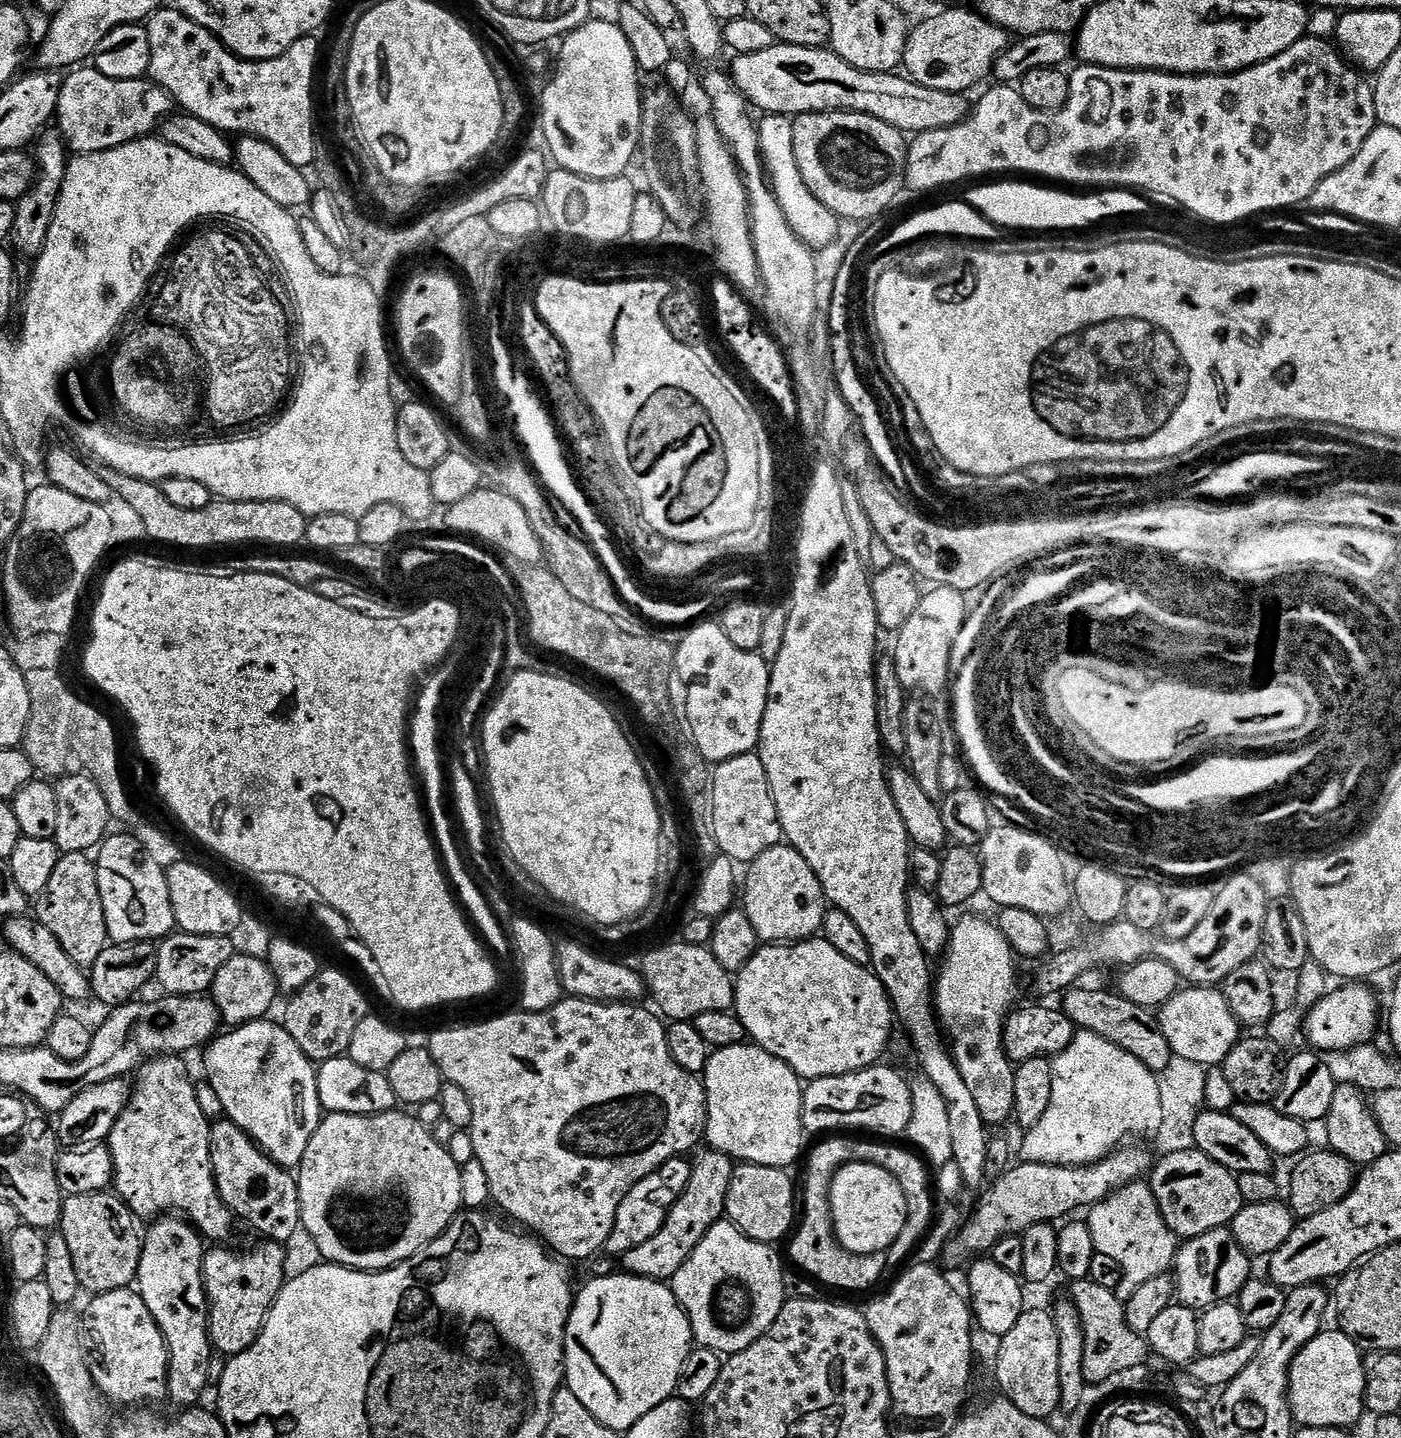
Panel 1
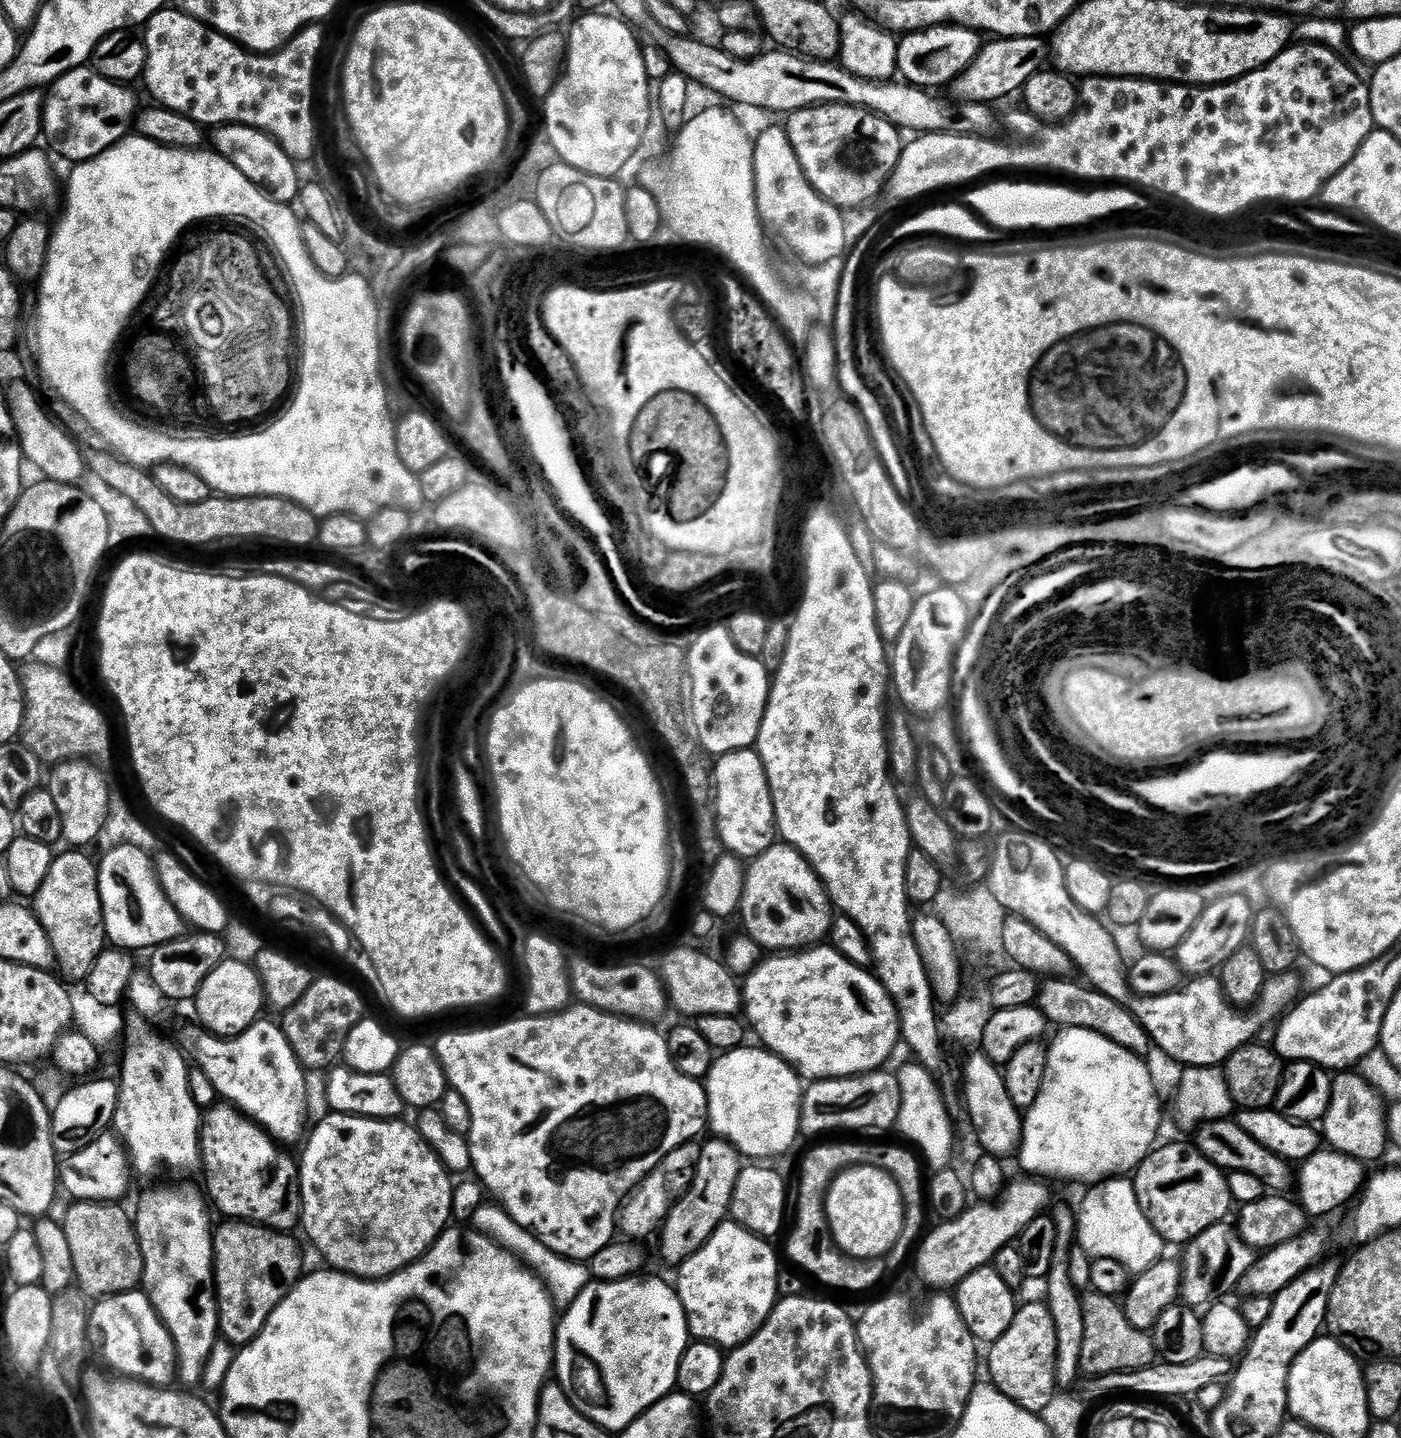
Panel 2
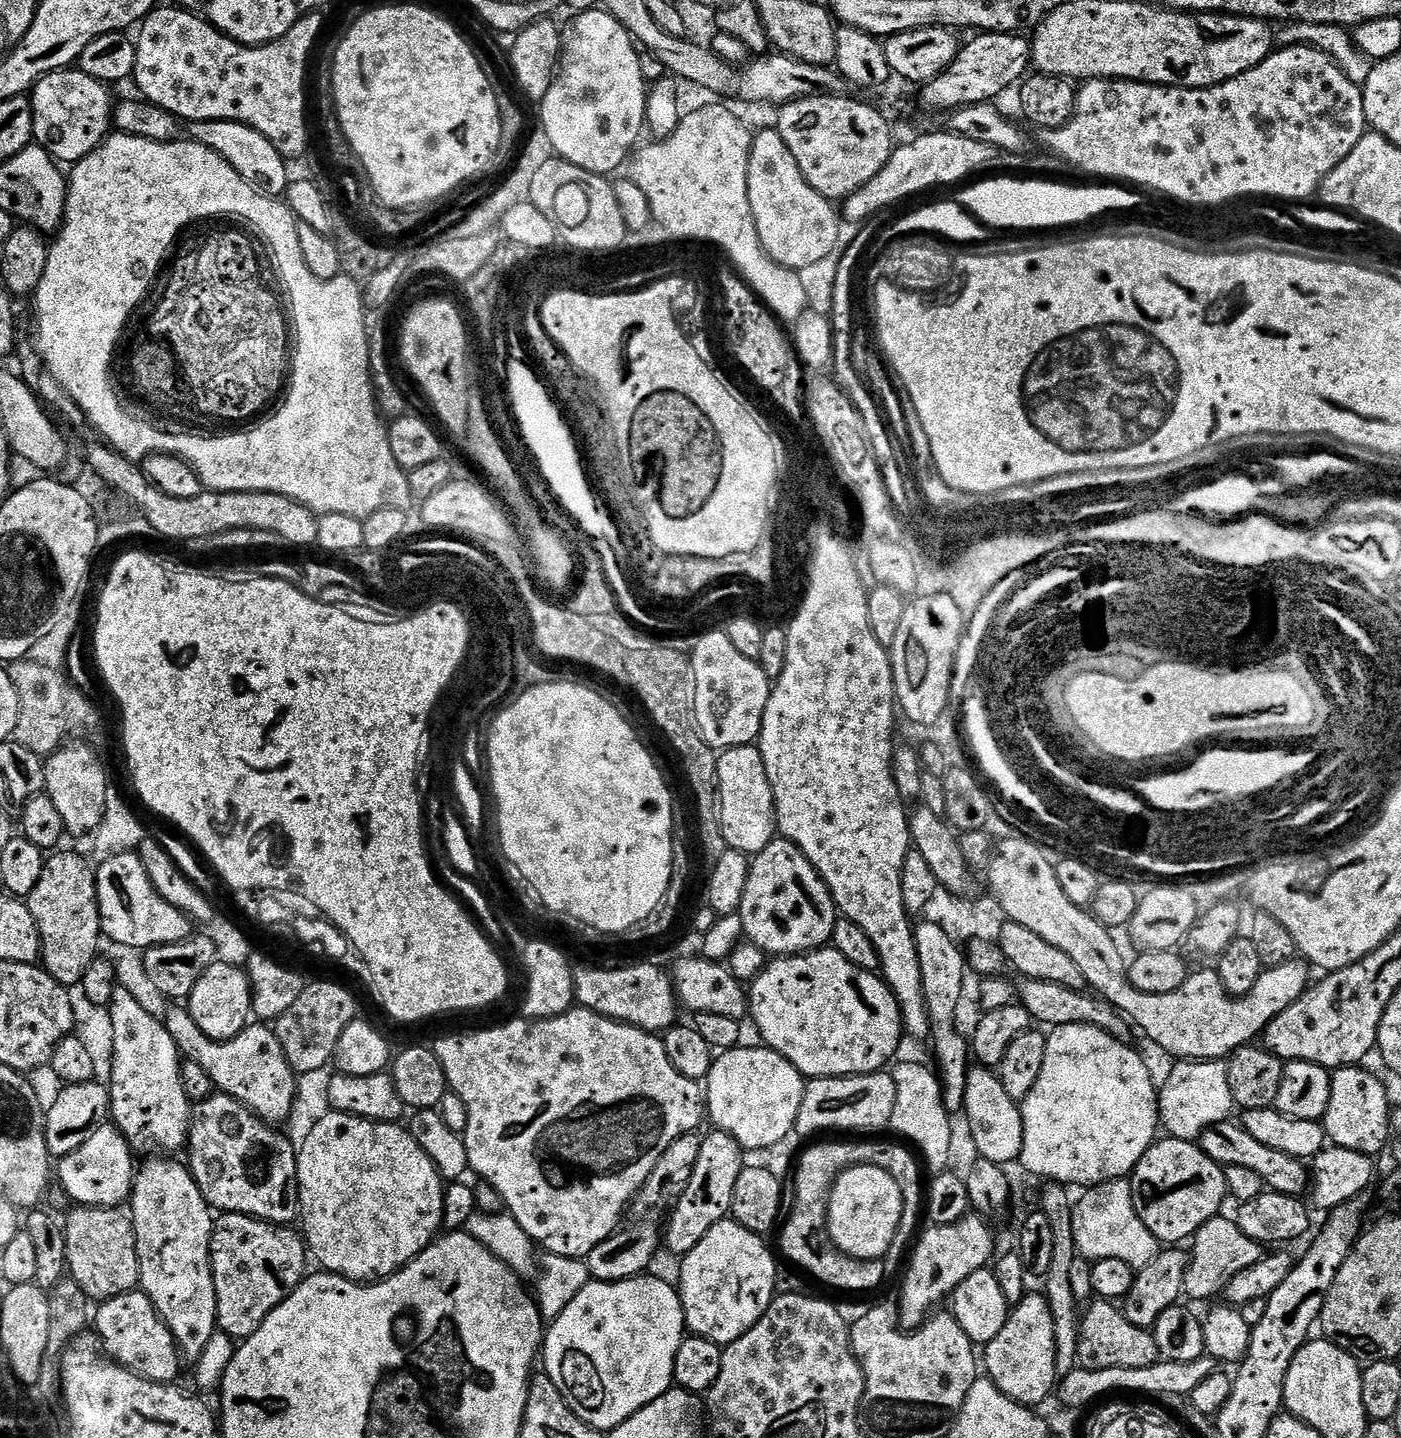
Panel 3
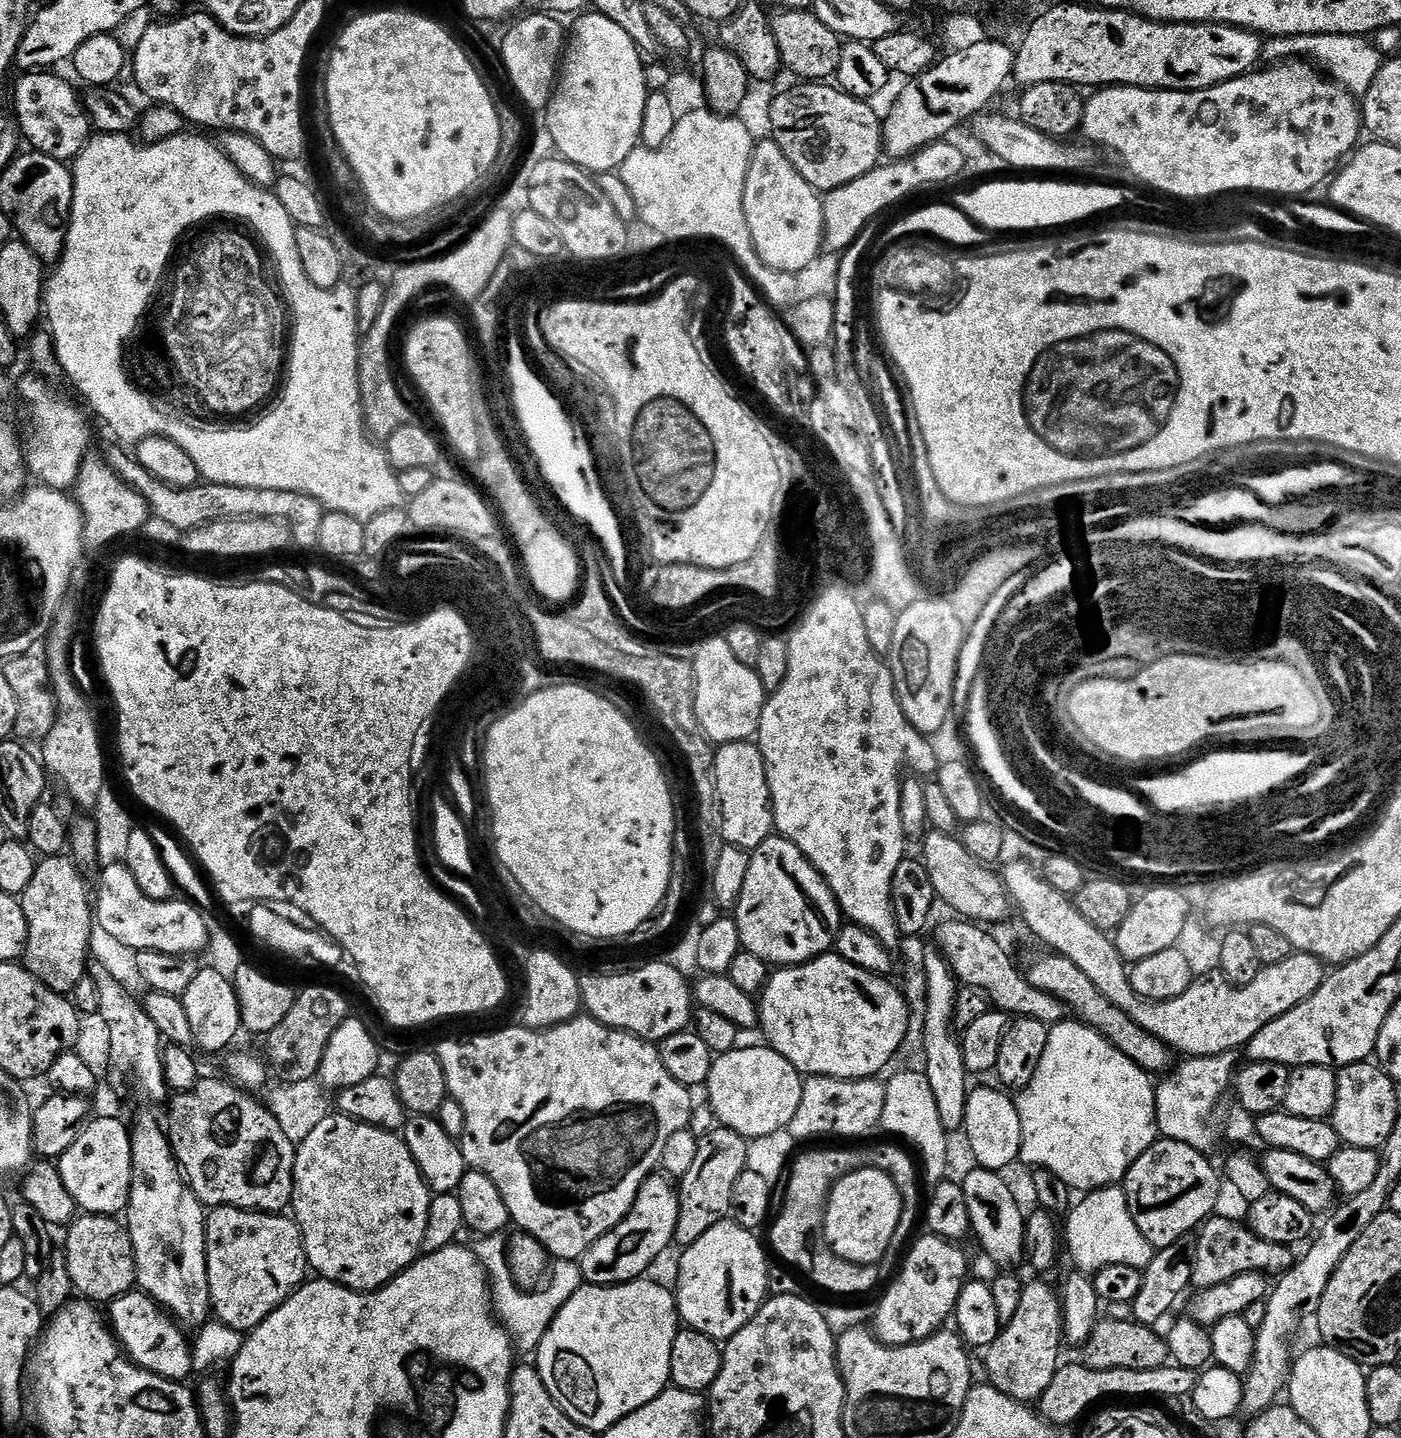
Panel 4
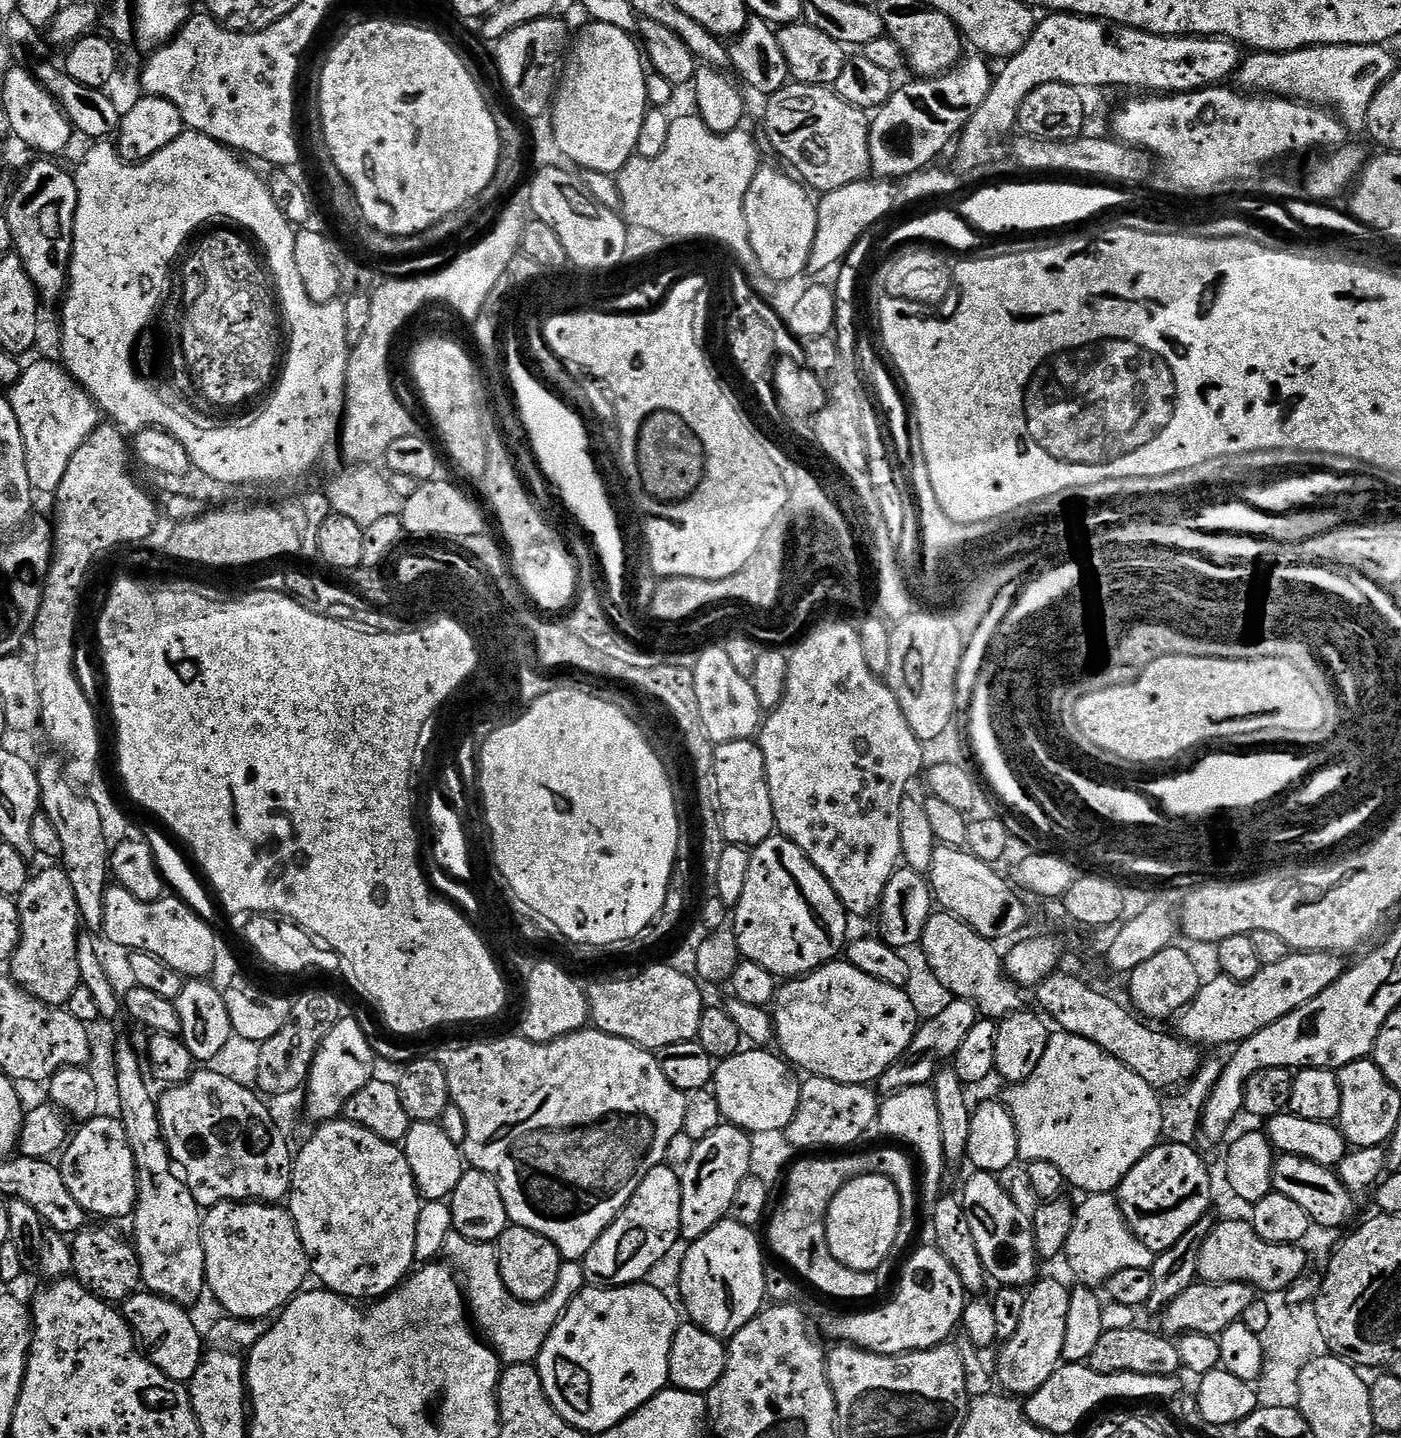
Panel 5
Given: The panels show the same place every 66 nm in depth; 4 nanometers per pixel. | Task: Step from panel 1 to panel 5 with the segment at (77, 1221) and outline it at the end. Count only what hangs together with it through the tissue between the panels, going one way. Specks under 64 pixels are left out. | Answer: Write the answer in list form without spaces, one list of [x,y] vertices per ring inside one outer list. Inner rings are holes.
[[[95,1226],[83,1228],[81,1232],[71,1237],[70,1268],[72,1266],[76,1271],[73,1272],[74,1279],[85,1290],[93,1292],[99,1300],[123,1302],[141,1287],[140,1260],[136,1256],[135,1247],[127,1239],[125,1240],[112,1232],[107,1232],[104,1228],[95,1228]]]

